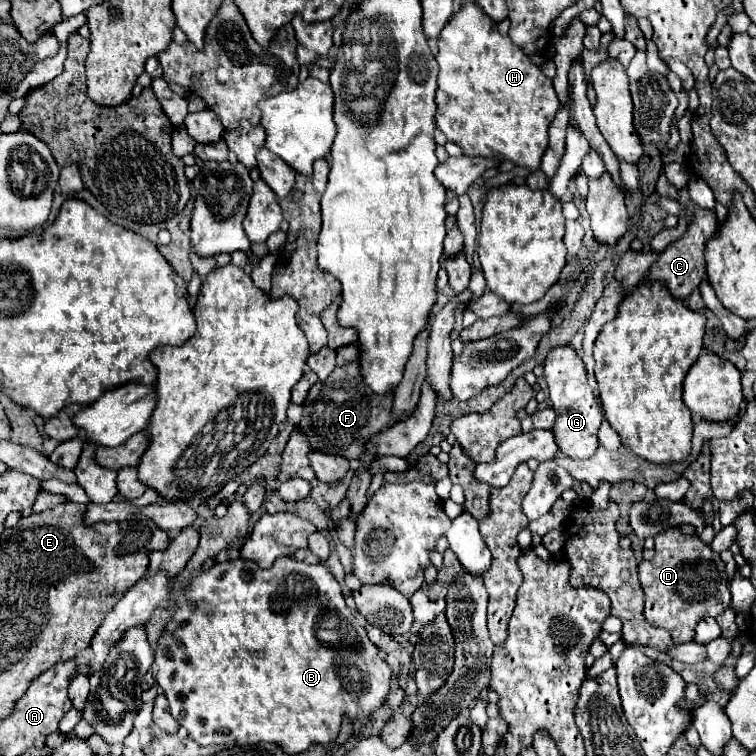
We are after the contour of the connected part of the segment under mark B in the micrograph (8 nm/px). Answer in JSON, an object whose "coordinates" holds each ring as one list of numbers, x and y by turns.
{"coordinates":[[292,557,276,559,276,563,270,569,260,569,260,567,256,567,256,563,248,563,242,559,224,561,224,563,218,563,216,567,204,569,192,581,186,601,174,613,170,625,166,625,166,633,160,637,160,643,154,651,154,661,158,665,156,681,162,687,166,699,170,703,172,717,188,731,188,735,196,743,200,743,200,745,254,745,254,743,266,741,266,743,276,743,280,749,284,749,288,753,302,753,310,745,322,745,326,749,334,749,344,717,348,717,354,723,352,737,356,739,362,731,362,725,370,723,372,715,380,707,386,705,386,701,390,697,390,683,394,677,394,671,386,663,386,659,380,655,378,645,374,645,368,639,366,629,356,621,350,607,346,605,340,585,332,577,332,573,322,563,306,565]]}

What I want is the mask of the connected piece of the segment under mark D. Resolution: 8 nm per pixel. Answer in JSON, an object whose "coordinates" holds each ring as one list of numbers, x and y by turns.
{"coordinates":[[678,527,662,531,660,535,654,537,654,557,650,561,642,561,638,565,638,577,640,585,644,589,644,617,650,625,662,627,672,635,674,643,690,643,694,639,694,627,696,623,708,615,706,611,706,601,708,599,730,599,730,585,726,581,724,573,724,561,720,555,712,553,710,545,700,541,696,535,684,535]]}

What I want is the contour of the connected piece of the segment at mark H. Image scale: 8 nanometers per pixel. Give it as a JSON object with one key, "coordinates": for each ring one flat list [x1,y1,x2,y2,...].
{"coordinates":[[466,3,462,9,452,15,438,39,438,89,436,89,436,127,456,143,468,157,490,157,498,163,512,161,528,169,530,173,540,169,544,151,548,149,548,127,558,109,558,97,552,87,552,81,542,75,540,67,530,61,528,55,516,47,510,37,498,33,496,23,476,5]]}

